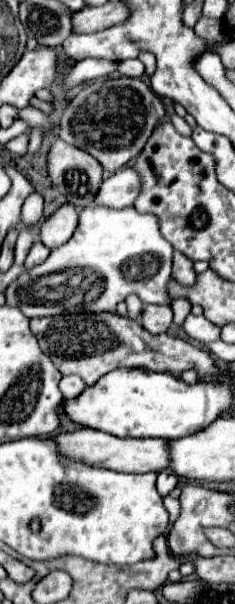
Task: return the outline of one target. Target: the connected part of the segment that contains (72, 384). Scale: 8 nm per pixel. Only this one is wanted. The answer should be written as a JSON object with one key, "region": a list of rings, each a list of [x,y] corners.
{"region":[[[63,376],[61,382],[59,382],[59,388],[61,388],[63,398],[67,400],[67,398],[79,396],[87,388],[87,384],[79,376]]]}

